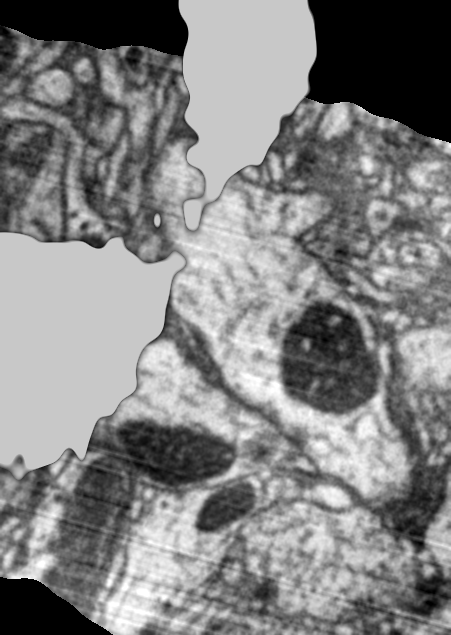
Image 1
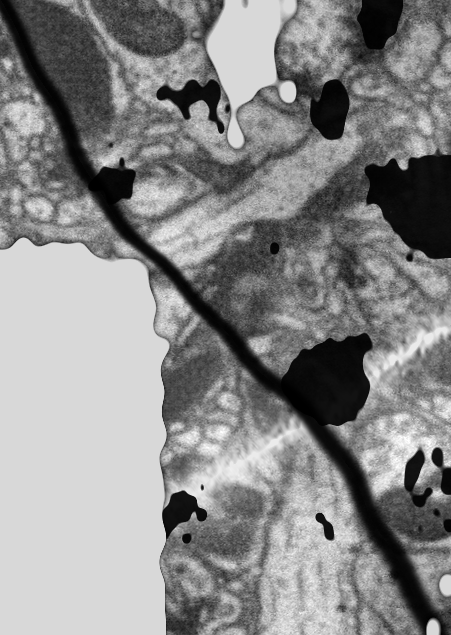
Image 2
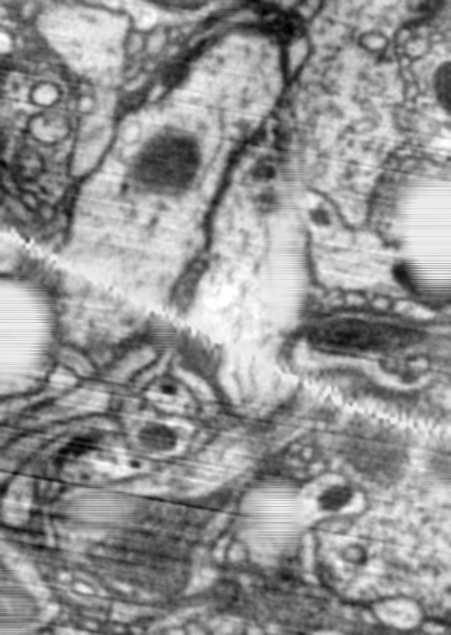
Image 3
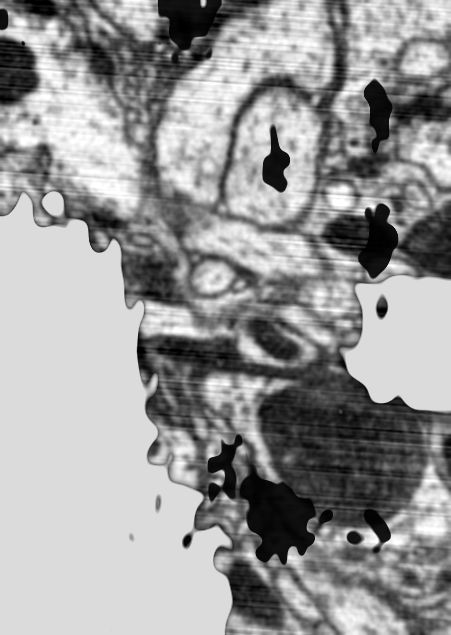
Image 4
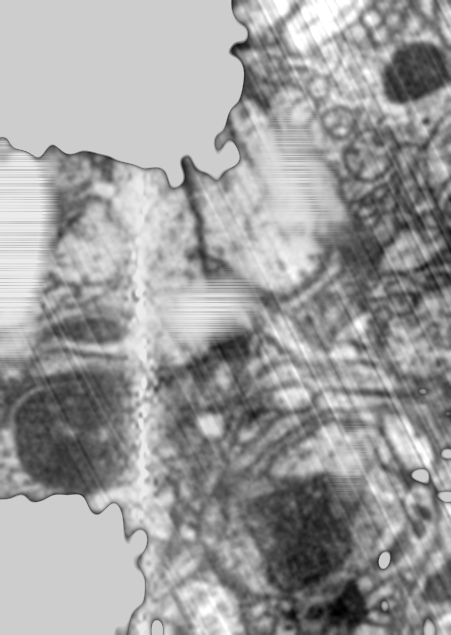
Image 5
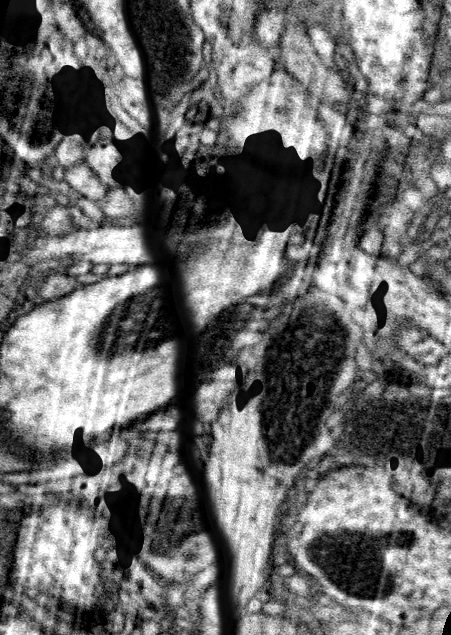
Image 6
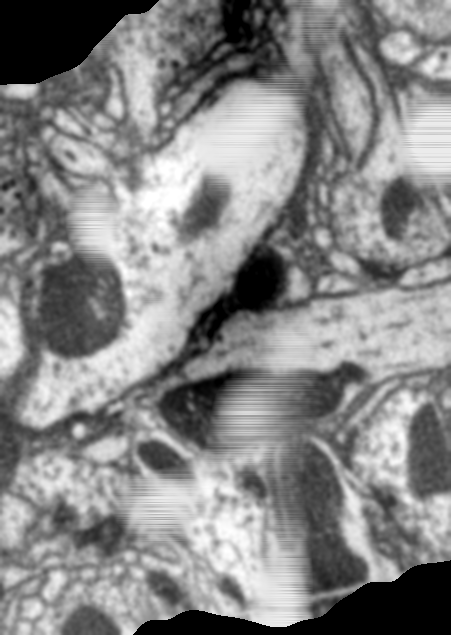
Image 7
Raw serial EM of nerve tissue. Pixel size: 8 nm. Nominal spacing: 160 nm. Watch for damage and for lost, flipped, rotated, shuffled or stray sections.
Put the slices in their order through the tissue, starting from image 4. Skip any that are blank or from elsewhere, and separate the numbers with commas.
4, 5, 3, 1, 7, 6, 2

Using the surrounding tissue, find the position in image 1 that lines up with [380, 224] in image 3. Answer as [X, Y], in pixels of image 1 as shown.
[202, 550]

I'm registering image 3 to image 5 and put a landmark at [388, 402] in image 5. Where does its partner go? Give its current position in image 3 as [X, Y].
[50, 417]

